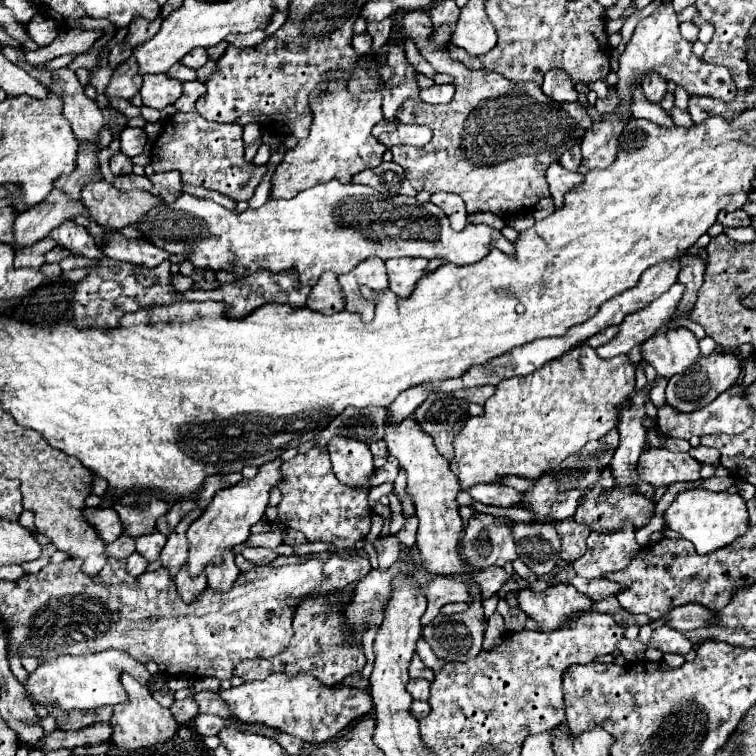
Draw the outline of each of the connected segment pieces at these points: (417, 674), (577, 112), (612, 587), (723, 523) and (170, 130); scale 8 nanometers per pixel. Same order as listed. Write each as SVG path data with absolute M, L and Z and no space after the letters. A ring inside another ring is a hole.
M415 656L413 658L413 662L411 662L411 666L409 666L409 676L411 678L425 678L425 680L429 680L429 682L433 682L433 670L431 668L427 668L421 660L419 660L419 656Z
M565 102L565 104L563 104L563 110L565 110L567 114L571 114L571 116L579 122L579 126L581 126L583 130L589 130L589 128L591 128L593 122L591 122L587 110L585 110L579 102Z
M575 576L569 584L575 586L579 592L587 594L591 600L603 600L603 598L607 598L607 596L615 596L617 592L623 592L623 590L625 590L623 584L617 584L617 582L607 580L607 578L585 580L585 578Z
M703 488L685 490L685 492L677 494L675 502L665 512L665 520L673 532L677 532L685 540L693 542L693 546L699 554L709 554L713 550L729 546L735 538L745 534L749 528L747 506L739 494L711 492L711 490L703 490Z
M175 112L153 144L151 166L155 172L179 170L185 184L215 190L235 202L249 200L265 176L267 166L245 162L241 134L243 126L209 122L199 112Z

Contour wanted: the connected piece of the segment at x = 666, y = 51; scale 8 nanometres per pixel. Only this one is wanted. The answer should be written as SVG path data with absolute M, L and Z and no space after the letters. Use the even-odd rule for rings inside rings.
M661 2L659 8L645 20L641 20L625 46L621 58L619 58L619 82L617 82L617 92L621 96L621 104L617 106L619 114L629 114L631 112L631 90L633 90L633 76L643 76L645 72L655 70L659 72L665 80L673 80L677 86L683 86L689 94L697 96L711 96L723 102L731 102L737 94L735 84L731 80L731 74L725 66L713 66L703 62L691 52L691 42L685 40L679 32L679 22L677 14L673 10L671 2Z

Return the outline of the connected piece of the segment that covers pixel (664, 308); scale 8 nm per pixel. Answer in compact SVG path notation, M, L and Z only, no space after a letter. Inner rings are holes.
M677 282L657 300L653 300L647 308L625 316L625 320L619 324L619 334L609 344L599 346L595 350L597 356L607 360L619 354L629 354L633 346L639 346L645 340L649 340L663 324L669 322L671 314L677 312L677 302L681 300L683 292L685 286Z

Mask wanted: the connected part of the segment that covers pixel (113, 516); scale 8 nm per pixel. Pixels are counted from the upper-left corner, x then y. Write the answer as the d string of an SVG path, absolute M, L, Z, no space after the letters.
M87 508L85 518L95 526L99 538L109 544L123 534L123 524L113 508Z

